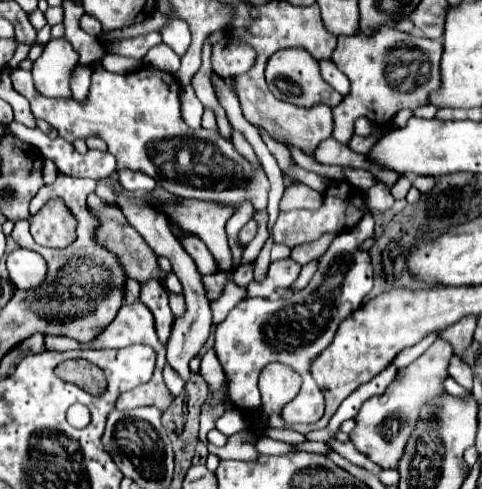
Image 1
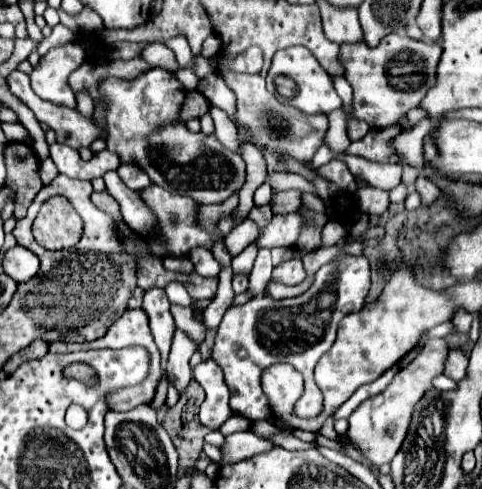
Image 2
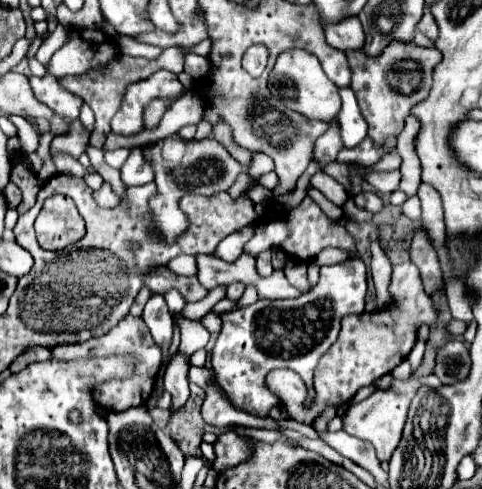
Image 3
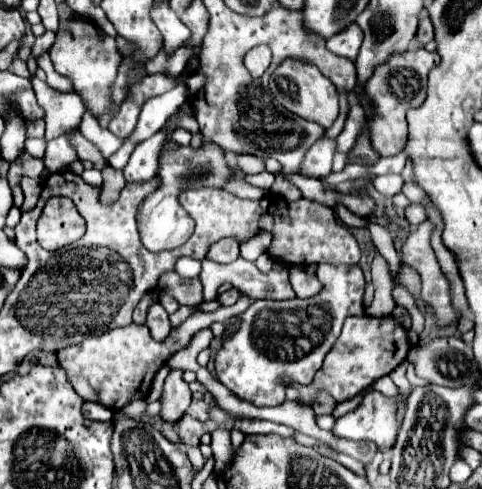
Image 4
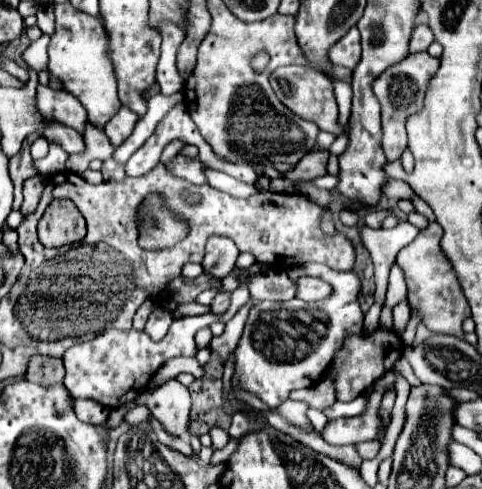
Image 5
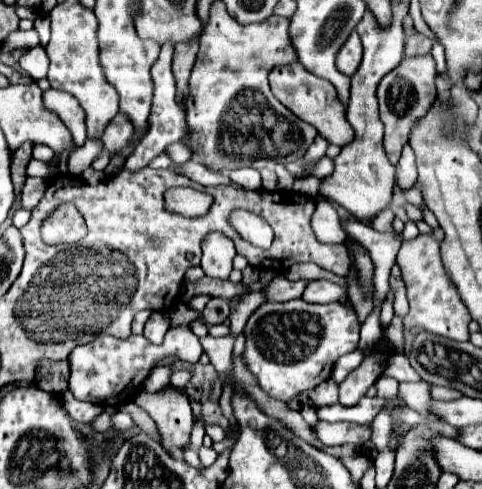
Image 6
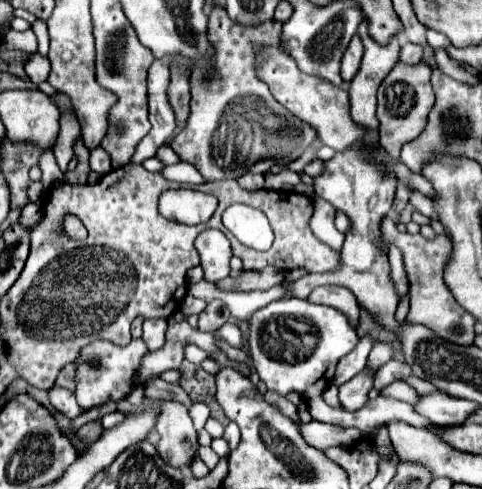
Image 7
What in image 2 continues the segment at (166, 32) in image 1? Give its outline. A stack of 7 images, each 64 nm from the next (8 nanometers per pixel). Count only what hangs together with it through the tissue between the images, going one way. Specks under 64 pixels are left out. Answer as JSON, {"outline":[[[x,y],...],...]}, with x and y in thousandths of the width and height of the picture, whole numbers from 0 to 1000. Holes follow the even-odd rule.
{"outline":[[[369,70],[353,82],[340,86],[361,110],[365,110],[365,123],[373,127],[373,135],[386,135],[394,123],[398,123],[398,110],[394,110],[394,94],[390,94],[390,82],[382,70]]]}

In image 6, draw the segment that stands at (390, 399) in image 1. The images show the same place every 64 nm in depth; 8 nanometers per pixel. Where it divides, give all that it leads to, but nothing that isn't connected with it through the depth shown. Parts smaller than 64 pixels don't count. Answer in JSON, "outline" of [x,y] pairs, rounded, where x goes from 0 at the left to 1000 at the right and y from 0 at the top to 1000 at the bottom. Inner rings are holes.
{"outline":[[[660,863],[651,871],[660,896],[676,912],[710,912],[710,908],[734,908],[751,912],[755,904],[768,900],[772,892],[772,871],[747,871],[747,867],[726,867],[726,863]]]}

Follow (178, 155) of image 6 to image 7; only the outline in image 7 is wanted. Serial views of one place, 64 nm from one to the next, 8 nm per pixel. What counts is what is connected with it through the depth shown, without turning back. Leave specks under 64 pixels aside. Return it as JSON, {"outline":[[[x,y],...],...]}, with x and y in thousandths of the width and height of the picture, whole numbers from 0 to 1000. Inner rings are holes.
{"outline":[[[349,294],[349,299],[336,299],[336,303],[324,311],[324,319],[328,319],[340,335],[365,335],[365,331],[373,331],[373,319],[357,307],[353,294]]]}

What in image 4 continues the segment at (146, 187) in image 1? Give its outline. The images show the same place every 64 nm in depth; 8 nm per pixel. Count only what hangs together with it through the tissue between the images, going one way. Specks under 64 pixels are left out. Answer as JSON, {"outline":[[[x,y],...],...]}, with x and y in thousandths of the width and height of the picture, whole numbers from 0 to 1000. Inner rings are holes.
{"outline":[[[332,266],[324,278],[290,290],[278,303],[266,335],[253,348],[261,372],[299,372],[299,368],[311,368],[324,360],[328,319],[332,319],[340,286],[344,286],[344,274],[340,274],[340,266]]]}

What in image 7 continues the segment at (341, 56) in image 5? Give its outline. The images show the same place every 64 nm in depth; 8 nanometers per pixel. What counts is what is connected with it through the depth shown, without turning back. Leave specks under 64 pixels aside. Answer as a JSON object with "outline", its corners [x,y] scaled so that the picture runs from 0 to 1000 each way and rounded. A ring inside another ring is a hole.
{"outline":[[[734,70],[734,78],[726,82],[714,115],[710,115],[710,127],[705,127],[705,143],[710,143],[710,160],[714,168],[722,172],[734,151],[743,147],[743,135],[747,135],[747,123],[751,123],[751,86],[743,78],[743,70]]]}

